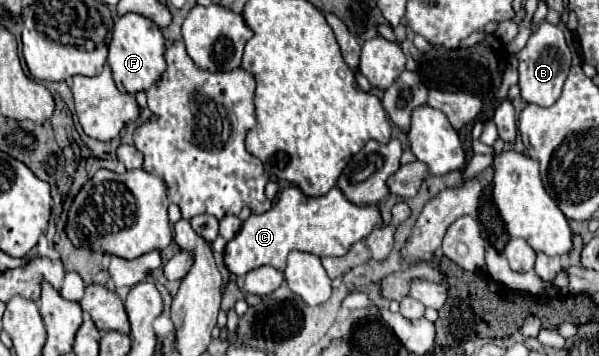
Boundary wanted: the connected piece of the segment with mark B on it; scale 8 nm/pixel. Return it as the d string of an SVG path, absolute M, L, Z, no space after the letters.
M542 21L530 35L526 47L516 53L516 59L518 59L518 73L520 73L518 85L522 89L522 99L526 103L536 103L542 107L554 105L562 93L562 85L566 81L572 63L572 53L566 45L562 29Z

